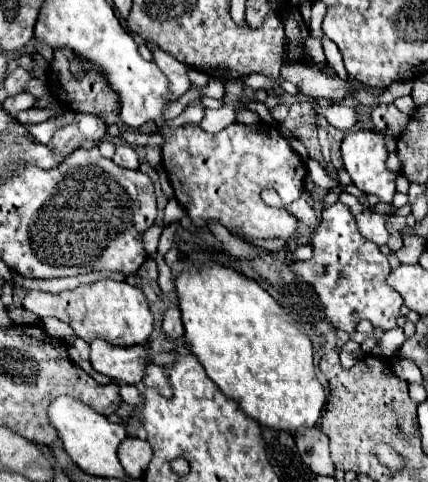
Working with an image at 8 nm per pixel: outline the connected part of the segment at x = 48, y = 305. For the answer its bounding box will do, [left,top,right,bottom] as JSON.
[22,278,152,346]

